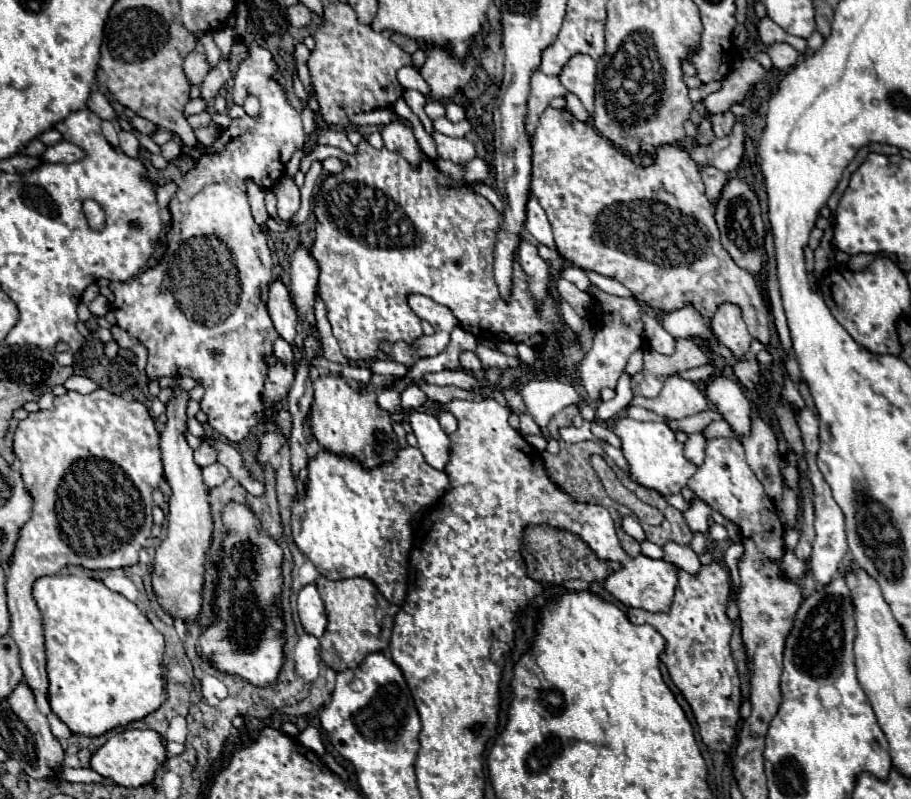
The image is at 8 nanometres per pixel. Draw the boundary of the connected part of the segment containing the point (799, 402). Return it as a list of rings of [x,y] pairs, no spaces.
[[[785,374],[785,378],[783,378],[783,390],[781,390],[781,394],[785,396],[785,400],[787,400],[789,404],[795,404],[797,408],[803,406],[803,398],[801,398],[795,382],[793,382],[787,374]]]

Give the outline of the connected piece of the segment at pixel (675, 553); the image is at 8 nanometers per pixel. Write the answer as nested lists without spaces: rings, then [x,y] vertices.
[[[667,542],[663,546],[663,560],[667,560],[667,562],[671,562],[671,564],[675,564],[675,566],[691,572],[691,574],[697,574],[699,566],[701,566],[697,554],[693,552],[693,548],[689,544],[681,546],[675,542]]]

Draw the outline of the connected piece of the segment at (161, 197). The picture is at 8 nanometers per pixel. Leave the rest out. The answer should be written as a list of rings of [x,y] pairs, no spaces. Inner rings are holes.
[[[167,180],[165,184],[157,186],[157,202],[161,210],[167,210],[167,202],[175,196],[175,192],[177,192],[177,184],[173,180]]]

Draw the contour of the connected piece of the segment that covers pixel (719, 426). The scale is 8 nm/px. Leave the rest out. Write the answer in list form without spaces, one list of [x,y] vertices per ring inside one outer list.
[[[711,422],[705,430],[703,430],[703,436],[705,438],[711,438],[711,436],[733,436],[735,432],[731,432],[731,426],[727,422]]]

